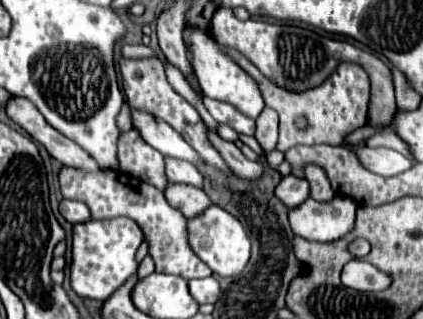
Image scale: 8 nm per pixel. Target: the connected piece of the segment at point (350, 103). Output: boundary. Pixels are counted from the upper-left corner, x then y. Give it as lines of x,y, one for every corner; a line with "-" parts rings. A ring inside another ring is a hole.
219,44
219,48
229,54
245,72
249,72
249,76
259,84
259,90
263,94
265,106
273,108
279,114
279,142
277,148
287,152
287,148
297,146
297,144
331,144
331,146
339,146
343,142
343,138
365,126
367,124
367,110
369,110
369,96
371,96
371,86
369,86
369,74
363,70
363,66
357,66
355,62
341,62
335,72
331,74
331,78
327,78
327,82
305,90
305,92
291,92
291,90
283,90
279,86
275,86
275,82
271,82
269,78
265,78
243,54
239,54
235,48
227,48
223,44
-
297,118
305,118
307,126
299,128
295,122

